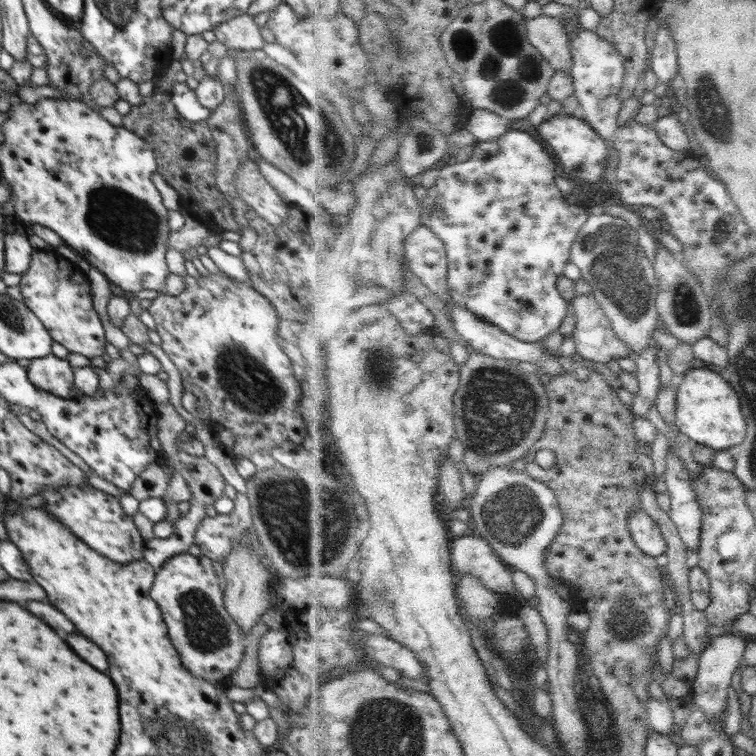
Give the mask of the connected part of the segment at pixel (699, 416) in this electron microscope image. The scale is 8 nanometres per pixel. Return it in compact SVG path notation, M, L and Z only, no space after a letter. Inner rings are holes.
M693 368L684 376L678 397L678 420L681 430L692 438L694 443L711 446L717 451L737 449L745 442L749 431L749 421L743 408L742 397L738 394L737 389L721 373L708 368Z

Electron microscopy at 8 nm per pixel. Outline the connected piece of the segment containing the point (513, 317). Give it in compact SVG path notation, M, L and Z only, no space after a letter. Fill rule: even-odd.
M505 130L500 138L495 138L490 142L477 141L473 156L467 161L448 165L440 171L436 184L429 189L429 193L422 200L423 222L432 230L435 230L446 243L449 257L449 282L453 300L456 303L470 309L472 313L482 317L484 321L501 326L506 332L520 337L524 342L544 342L547 336L553 332L561 330L566 316L570 314L572 303L561 293L560 280L564 278L564 270L568 263L573 262L573 247L577 243L582 229L589 222L589 216L593 210L582 203L571 203L567 196L562 194L558 182L556 182L556 170L558 162L552 158L550 150L540 142L535 134L522 132L522 130Z

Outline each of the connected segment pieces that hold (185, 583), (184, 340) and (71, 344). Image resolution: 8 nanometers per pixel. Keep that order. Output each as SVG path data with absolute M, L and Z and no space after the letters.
M180 553L155 574L150 596L158 603L167 624L167 635L180 660L194 676L222 685L245 655L247 635L224 606L225 592L218 585L212 560L204 554Z
M216 272L200 278L184 276L185 289L176 297L160 293L147 311L156 323L161 348L174 362L182 380L200 388L209 400L210 429L218 439L224 439L226 430L240 430L244 436L262 436L260 448L286 446L289 442L302 443L307 439L307 426L299 404L303 397L301 384L294 373L294 355L277 342L279 317L274 306L258 293L250 283L244 283Z
M35 249L19 287L23 304L42 321L54 342L89 359L106 352L104 328L94 309L90 282L78 264L69 262L54 250Z

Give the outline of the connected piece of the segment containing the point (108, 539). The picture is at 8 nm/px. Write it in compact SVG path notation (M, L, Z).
M60 487L57 491L46 489L38 493L44 498L40 507L66 525L74 536L98 554L118 564L128 564L143 558L147 541L136 529L133 518L124 513L118 497L94 487Z

